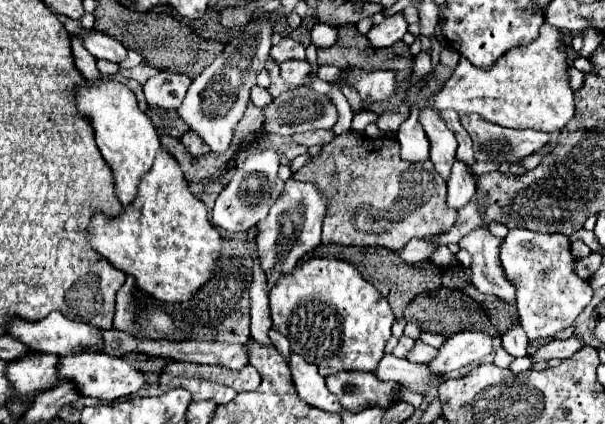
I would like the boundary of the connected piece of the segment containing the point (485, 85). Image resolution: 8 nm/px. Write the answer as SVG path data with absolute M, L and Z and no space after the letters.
M544 23L540 35L526 47L512 49L496 61L492 69L476 69L466 57L460 57L454 73L444 81L436 95L428 97L434 111L454 109L458 115L480 115L510 129L536 129L554 133L574 117L574 93L568 85L568 63L564 35Z

